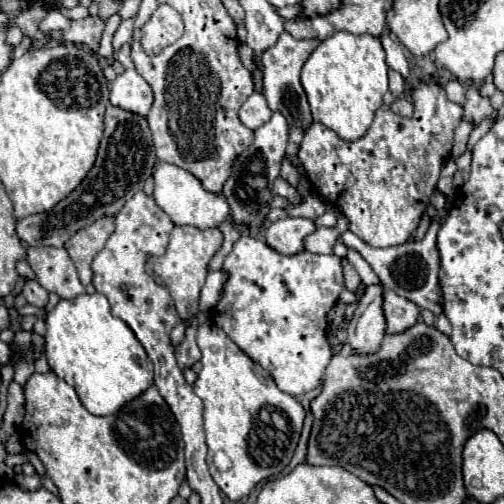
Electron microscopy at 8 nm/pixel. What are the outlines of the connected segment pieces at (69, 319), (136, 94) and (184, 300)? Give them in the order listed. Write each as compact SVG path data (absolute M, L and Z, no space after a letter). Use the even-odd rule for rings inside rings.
M102 293L60 301L46 317L46 359L50 369L72 385L92 415L112 415L152 385L152 361L124 321L110 313Z
M128 69L112 83L110 101L124 111L146 117L152 107L152 89L142 75L138 75L134 69Z
M174 227L170 233L168 251L164 257L148 257L146 261L146 273L158 283L164 285L180 313L182 319L192 317L196 309L196 301L200 295L200 289L204 285L204 279L208 275L208 261L222 245L222 233L220 229L192 229L192 227Z

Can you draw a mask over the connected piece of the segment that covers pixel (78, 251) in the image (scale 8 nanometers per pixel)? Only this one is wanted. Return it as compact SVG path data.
M102 217L88 229L80 229L72 239L64 243L64 249L68 251L72 263L76 265L82 285L88 285L92 281L90 263L96 257L96 253L100 253L100 249L104 247L106 237L112 235L112 229L114 229L112 217Z

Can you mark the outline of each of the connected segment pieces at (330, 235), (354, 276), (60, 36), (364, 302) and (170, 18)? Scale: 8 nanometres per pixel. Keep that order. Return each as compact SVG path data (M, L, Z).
M334 209L336 211L336 217L338 217L338 223L334 227L322 227L322 229L316 229L312 235L308 235L304 239L304 247L306 251L310 253L324 253L324 255L330 255L332 253L332 247L334 243L338 241L338 237L348 229L350 221L348 217L342 213L342 209Z
M344 257L342 259L342 269L344 269L344 287L346 289L356 289L360 283L360 275L356 273L356 269L352 267L352 263Z
M88 15L86 19L70 19L66 31L50 31L48 35L60 43L72 43L76 47L86 47L88 51L98 51L106 21L100 15Z
M368 285L348 323L348 343L354 353L374 353L386 335L382 285Z
M160 5L150 21L142 27L142 47L148 55L160 53L164 47L172 45L184 33L184 23L180 13L170 5Z

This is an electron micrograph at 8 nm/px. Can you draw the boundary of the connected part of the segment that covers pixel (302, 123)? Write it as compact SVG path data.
M284 31L278 43L266 49L260 59L264 65L264 97L268 101L268 107L272 111L282 113L288 119L290 127L300 127L304 131L312 125L312 115L310 115L306 93L300 83L300 71L304 61L310 57L310 53L316 49L318 43L320 43L318 39L294 39L290 33Z

